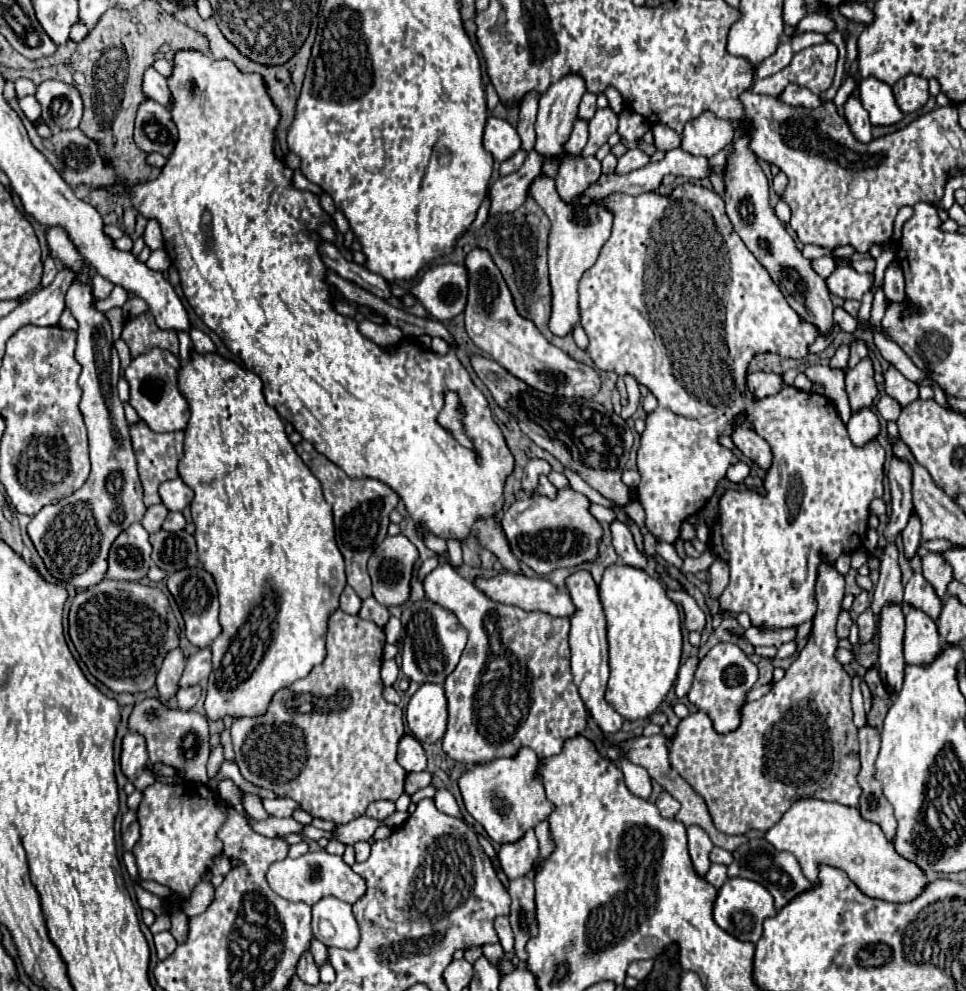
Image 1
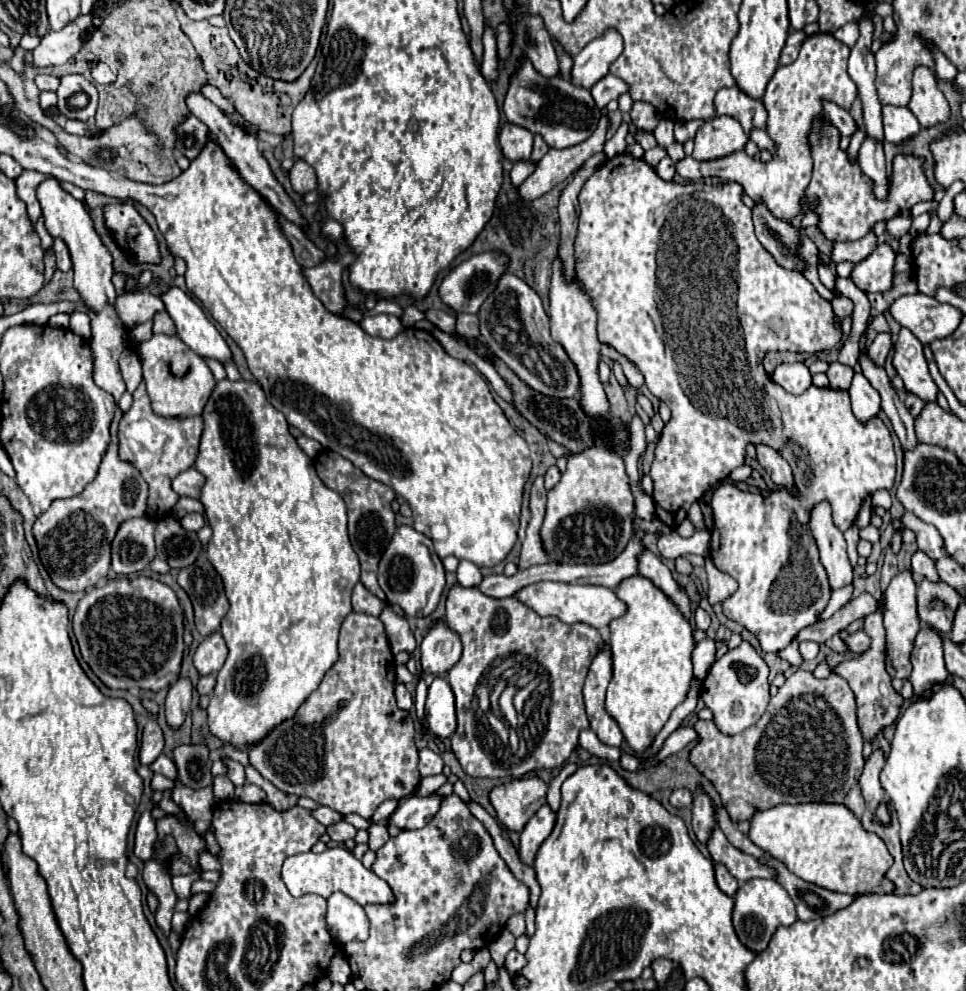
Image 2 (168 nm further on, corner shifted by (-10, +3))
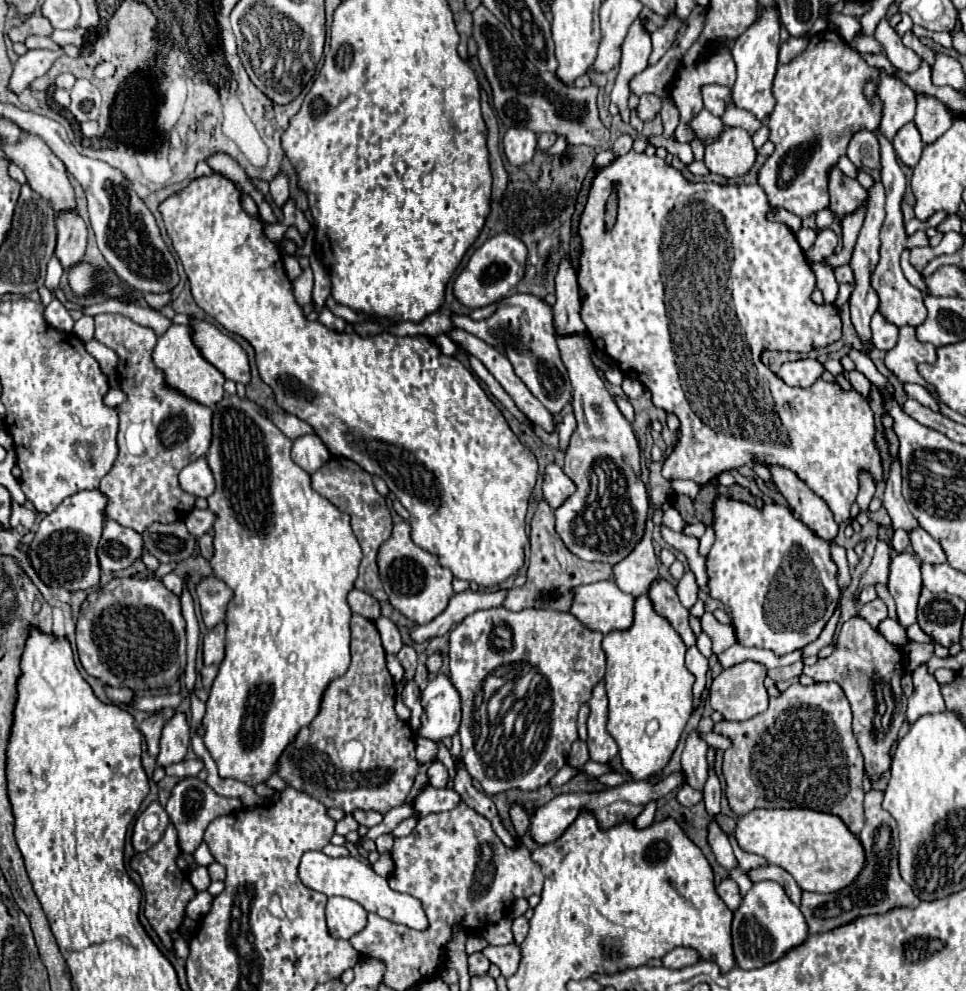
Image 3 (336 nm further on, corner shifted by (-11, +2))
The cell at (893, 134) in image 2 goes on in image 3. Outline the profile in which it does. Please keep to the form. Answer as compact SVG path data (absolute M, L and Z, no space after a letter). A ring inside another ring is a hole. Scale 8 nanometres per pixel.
M906 123L892 139L892 145L896 149L896 155L902 163L914 167L918 161L920 161L920 155L922 155L922 149L924 149L924 143L922 143L922 137L916 129L914 123Z

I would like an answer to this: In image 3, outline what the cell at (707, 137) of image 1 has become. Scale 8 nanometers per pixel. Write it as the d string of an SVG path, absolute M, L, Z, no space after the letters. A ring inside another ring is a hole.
M726 127L716 141L706 145L704 163L712 173L724 177L744 175L756 159L752 137L738 127Z

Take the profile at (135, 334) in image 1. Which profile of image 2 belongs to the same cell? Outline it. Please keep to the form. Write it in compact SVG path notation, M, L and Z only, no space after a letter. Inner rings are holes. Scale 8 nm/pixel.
M161 312L155 316L155 326L153 326L153 332L163 332L163 334L175 334L175 328L173 328L173 320L169 318L167 312Z

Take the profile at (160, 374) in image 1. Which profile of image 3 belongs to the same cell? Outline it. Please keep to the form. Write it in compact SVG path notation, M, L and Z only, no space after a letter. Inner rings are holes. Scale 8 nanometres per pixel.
M170 325L170 329L158 337L158 343L152 351L152 359L156 361L156 367L164 373L166 387L170 387L206 407L214 407L222 399L222 395L224 395L222 373L198 353L194 343L190 341L188 325Z

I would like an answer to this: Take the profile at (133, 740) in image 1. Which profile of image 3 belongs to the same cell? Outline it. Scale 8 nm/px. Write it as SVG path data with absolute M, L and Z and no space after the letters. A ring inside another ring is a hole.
M160 713L150 715L148 719L144 719L140 723L140 731L146 739L146 747L148 747L148 755L156 757L158 755L158 743L160 743L160 733L164 727L164 719L160 717Z

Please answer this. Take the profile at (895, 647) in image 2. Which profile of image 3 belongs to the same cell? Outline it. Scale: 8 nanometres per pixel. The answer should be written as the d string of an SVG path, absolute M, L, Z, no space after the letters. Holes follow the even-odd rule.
M900 553L890 563L890 581L888 591L896 601L898 623L908 629L916 623L916 607L918 595L922 589L920 579L920 561L910 553Z

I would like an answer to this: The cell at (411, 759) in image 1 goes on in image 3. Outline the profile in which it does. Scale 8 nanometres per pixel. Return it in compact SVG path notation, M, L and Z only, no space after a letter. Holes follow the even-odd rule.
M434 761L428 767L428 781L430 781L432 787L446 787L446 783L448 783L448 771L446 771L446 767L440 761Z

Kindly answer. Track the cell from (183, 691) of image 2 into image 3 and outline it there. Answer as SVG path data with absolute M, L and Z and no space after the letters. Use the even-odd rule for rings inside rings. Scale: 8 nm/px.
M174 713L172 719L162 729L158 765L168 767L176 761L182 761L190 745L190 723L186 713Z

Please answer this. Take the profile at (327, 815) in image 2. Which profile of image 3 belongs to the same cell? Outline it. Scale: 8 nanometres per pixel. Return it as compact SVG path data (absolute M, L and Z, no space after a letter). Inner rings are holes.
M348 813L348 815L344 815L344 819L340 819L338 823L336 823L336 833L338 835L346 835L346 833L350 833L350 831L356 831L358 829L358 823L356 823L356 819Z

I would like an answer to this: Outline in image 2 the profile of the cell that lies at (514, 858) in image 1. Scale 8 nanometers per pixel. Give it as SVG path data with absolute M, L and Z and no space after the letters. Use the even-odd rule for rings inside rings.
M543 804L533 818L525 824L521 832L521 842L519 842L519 856L525 864L533 864L535 854L539 846L549 838L551 830L555 826L555 812L549 808L549 804Z

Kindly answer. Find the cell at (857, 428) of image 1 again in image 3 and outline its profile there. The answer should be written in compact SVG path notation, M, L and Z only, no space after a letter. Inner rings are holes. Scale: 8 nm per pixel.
M850 371L850 373L848 373L848 381L852 383L852 389L854 389L854 391L862 393L862 397L864 397L866 401L870 401L870 389L872 389L872 383L870 383L860 371Z

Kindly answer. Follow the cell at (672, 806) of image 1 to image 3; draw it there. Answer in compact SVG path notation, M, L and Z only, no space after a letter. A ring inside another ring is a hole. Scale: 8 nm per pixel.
M684 785L684 787L678 791L676 799L678 799L680 805L692 807L692 805L696 805L698 801L702 801L702 791L696 791L696 789L692 789L690 785Z

